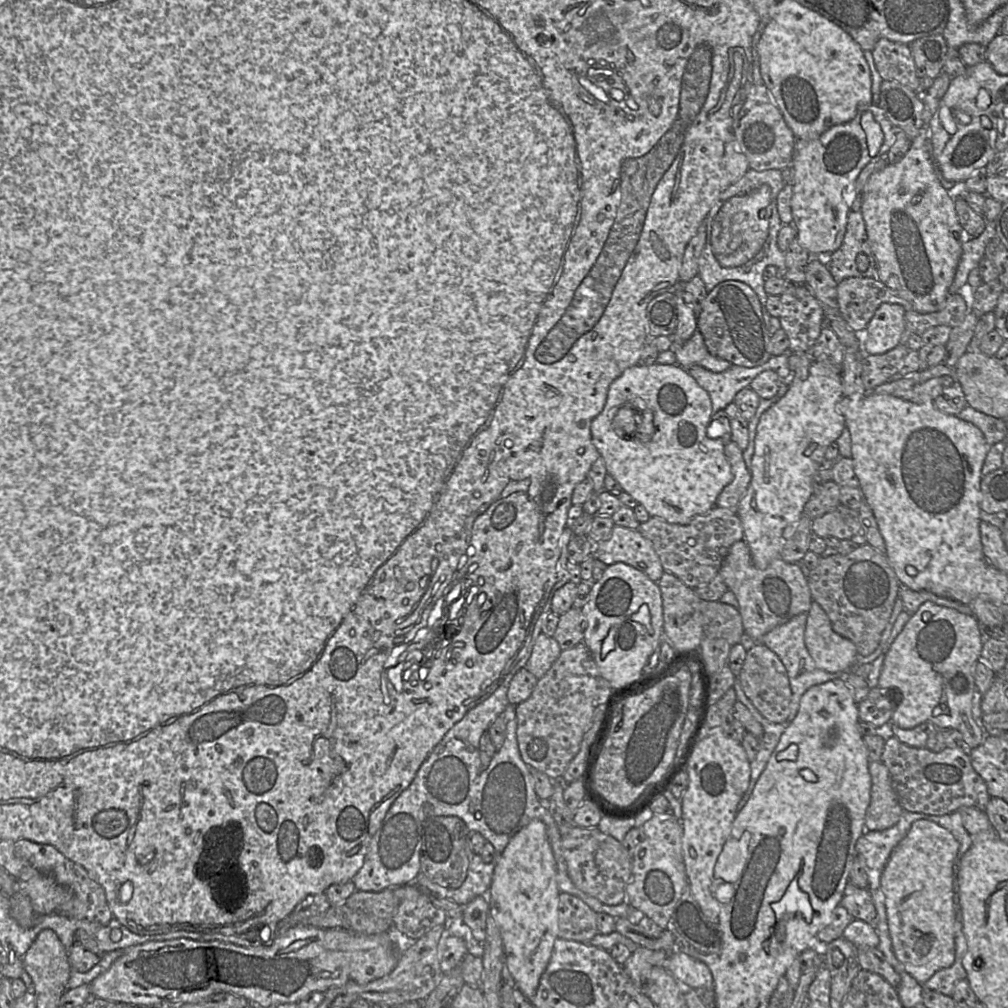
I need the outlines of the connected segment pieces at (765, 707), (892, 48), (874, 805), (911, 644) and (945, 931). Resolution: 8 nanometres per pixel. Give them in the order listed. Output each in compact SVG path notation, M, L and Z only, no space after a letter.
M757 643L747 651L737 677L745 695L765 719L773 723L784 723L787 720L791 688L787 670L775 652L766 645Z
M881 38L872 54L876 69L883 80L895 80L916 91L920 79L908 44Z
M869 761L868 769L871 776L871 799L865 815L865 829L886 830L898 822L903 808L886 766L881 761Z
M924 602L891 645L878 679L879 688L891 690L897 696L891 723L902 729L911 729L931 722L938 729L958 730L971 748L980 745L987 733L980 718L974 719L972 699L976 689L975 666L982 648L979 623L973 615Z
M919 819L892 851L880 877L885 897L886 917L896 958L921 985L936 971L949 967L955 960L956 857L959 843L945 828L935 822Z

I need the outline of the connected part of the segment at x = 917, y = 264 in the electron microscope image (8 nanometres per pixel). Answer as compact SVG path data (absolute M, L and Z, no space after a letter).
M943 71L933 79L933 84L923 102L924 126L899 162L889 163L869 177L861 208L869 246L877 264L877 278L896 296L907 300L915 311L922 314L936 312L944 306L962 254L962 244L966 239L954 207L954 194L941 185L934 172L928 127L951 79Z

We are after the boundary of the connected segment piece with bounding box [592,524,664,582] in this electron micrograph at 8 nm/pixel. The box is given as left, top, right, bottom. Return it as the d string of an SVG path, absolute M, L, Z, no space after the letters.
M615 524L610 537L594 545L592 556L607 566L617 562L626 563L643 572L653 582L658 582L664 573L651 541L638 529Z

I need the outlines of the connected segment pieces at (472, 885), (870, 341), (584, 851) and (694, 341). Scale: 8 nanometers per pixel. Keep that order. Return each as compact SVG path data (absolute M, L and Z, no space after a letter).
M473 854L468 867L467 877L459 888L447 888L431 881L423 872L419 872L412 884L425 886L442 898L450 899L458 904L466 905L475 897L485 894L489 890L494 869L501 854L496 854L494 859L486 863L480 854Z
M883 303L861 335L862 353L884 354L900 344L905 335L904 307L899 304Z
M575 825L567 834L561 835L561 844L568 875L577 888L608 905L620 904L626 900L626 885L632 872L632 856L621 842L597 827L583 828Z
M698 329L683 344L673 343L671 350L676 354L677 364L685 369L699 365L712 372L720 373L726 371L732 365L730 362L709 353Z

